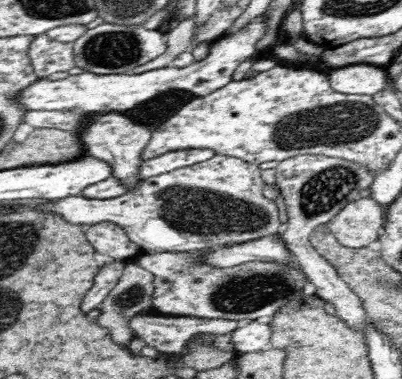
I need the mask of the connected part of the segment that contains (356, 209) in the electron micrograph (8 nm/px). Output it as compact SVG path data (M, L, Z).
M372 198L350 202L332 218L330 232L340 244L348 248L367 247L383 233L385 209L386 207L372 201Z

